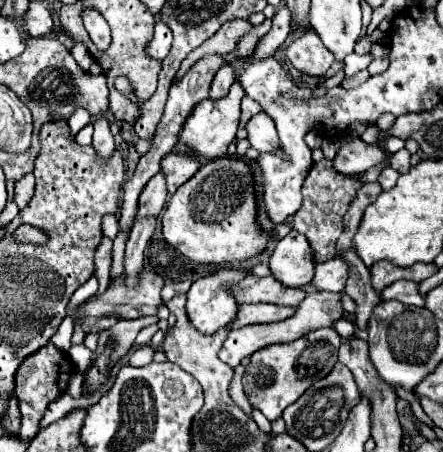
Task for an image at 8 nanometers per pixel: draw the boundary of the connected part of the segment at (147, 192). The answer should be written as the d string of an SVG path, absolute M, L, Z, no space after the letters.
M158 173L158 175L154 175L154 177L146 183L144 191L140 193L136 221L138 221L138 219L146 219L146 217L156 217L156 215L162 211L164 203L166 203L166 195L168 195L168 191L166 191L164 177Z

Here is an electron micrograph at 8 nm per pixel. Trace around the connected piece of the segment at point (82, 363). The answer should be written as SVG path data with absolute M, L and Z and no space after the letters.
M84 343L72 345L70 351L68 351L68 357L72 359L72 363L76 363L76 369L78 369L78 371L84 371L84 367L88 367L92 355L94 355L94 353L92 353Z

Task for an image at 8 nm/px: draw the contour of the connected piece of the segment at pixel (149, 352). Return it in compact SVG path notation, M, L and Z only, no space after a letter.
M144 345L144 347L138 347L136 351L132 351L128 363L134 367L144 367L144 365L152 363L152 355L154 355L154 349L150 345Z

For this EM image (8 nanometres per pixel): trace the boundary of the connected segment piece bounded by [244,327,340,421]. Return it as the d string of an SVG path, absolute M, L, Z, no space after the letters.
M322 327L320 331L312 331L292 343L268 345L262 351L256 351L244 373L244 393L250 399L252 407L258 407L268 417L268 421L282 417L282 411L290 403L298 401L312 383L332 371L338 361L338 347L340 335L330 327Z

